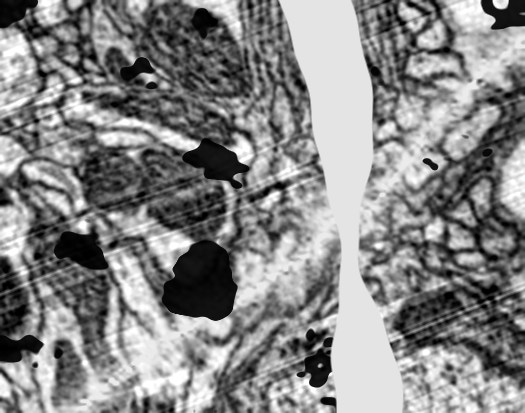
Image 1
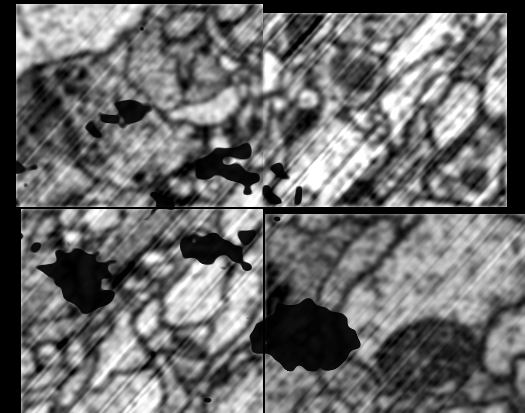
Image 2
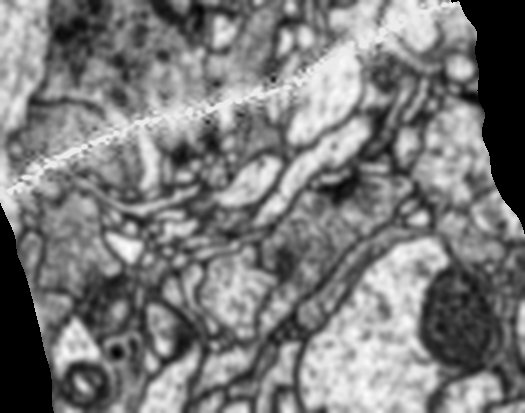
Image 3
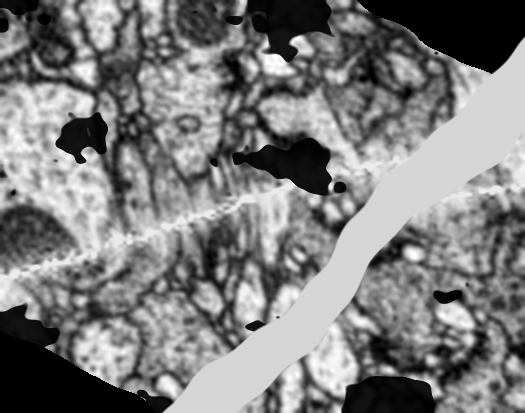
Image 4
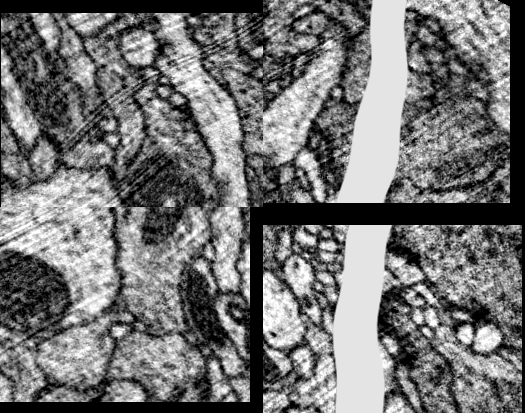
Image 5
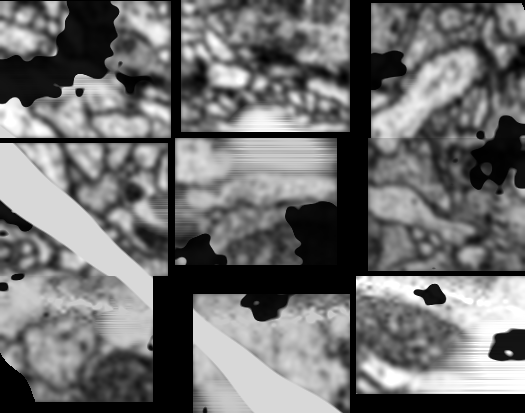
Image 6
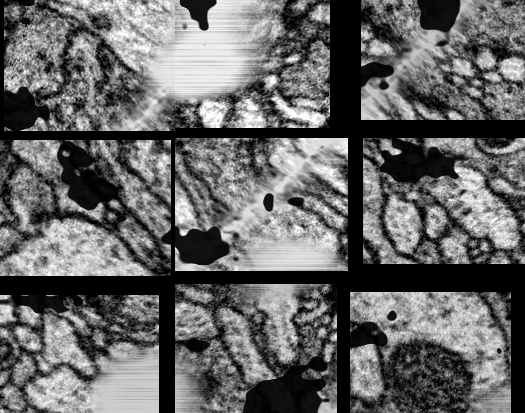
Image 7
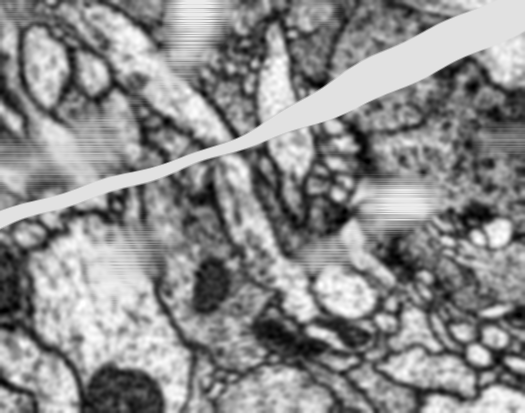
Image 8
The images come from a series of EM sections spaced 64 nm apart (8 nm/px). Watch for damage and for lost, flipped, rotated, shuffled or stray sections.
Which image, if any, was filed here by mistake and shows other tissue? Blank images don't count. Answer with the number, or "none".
1

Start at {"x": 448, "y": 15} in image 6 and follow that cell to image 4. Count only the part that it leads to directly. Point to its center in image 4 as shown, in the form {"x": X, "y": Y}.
{"x": 407, "y": 72}

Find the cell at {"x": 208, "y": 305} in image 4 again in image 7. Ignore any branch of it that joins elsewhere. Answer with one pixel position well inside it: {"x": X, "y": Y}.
{"x": 327, "y": 213}

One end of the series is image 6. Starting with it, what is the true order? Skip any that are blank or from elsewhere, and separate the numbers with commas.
6, 5, 8, 7, 3, 2, 4

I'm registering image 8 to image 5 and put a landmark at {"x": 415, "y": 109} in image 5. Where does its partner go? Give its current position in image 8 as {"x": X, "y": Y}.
{"x": 329, "y": 29}

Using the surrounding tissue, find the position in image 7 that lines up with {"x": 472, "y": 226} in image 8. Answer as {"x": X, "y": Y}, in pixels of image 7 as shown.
{"x": 484, "y": 60}

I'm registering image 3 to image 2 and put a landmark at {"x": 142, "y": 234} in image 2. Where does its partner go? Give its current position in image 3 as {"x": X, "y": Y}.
{"x": 252, "y": 58}

